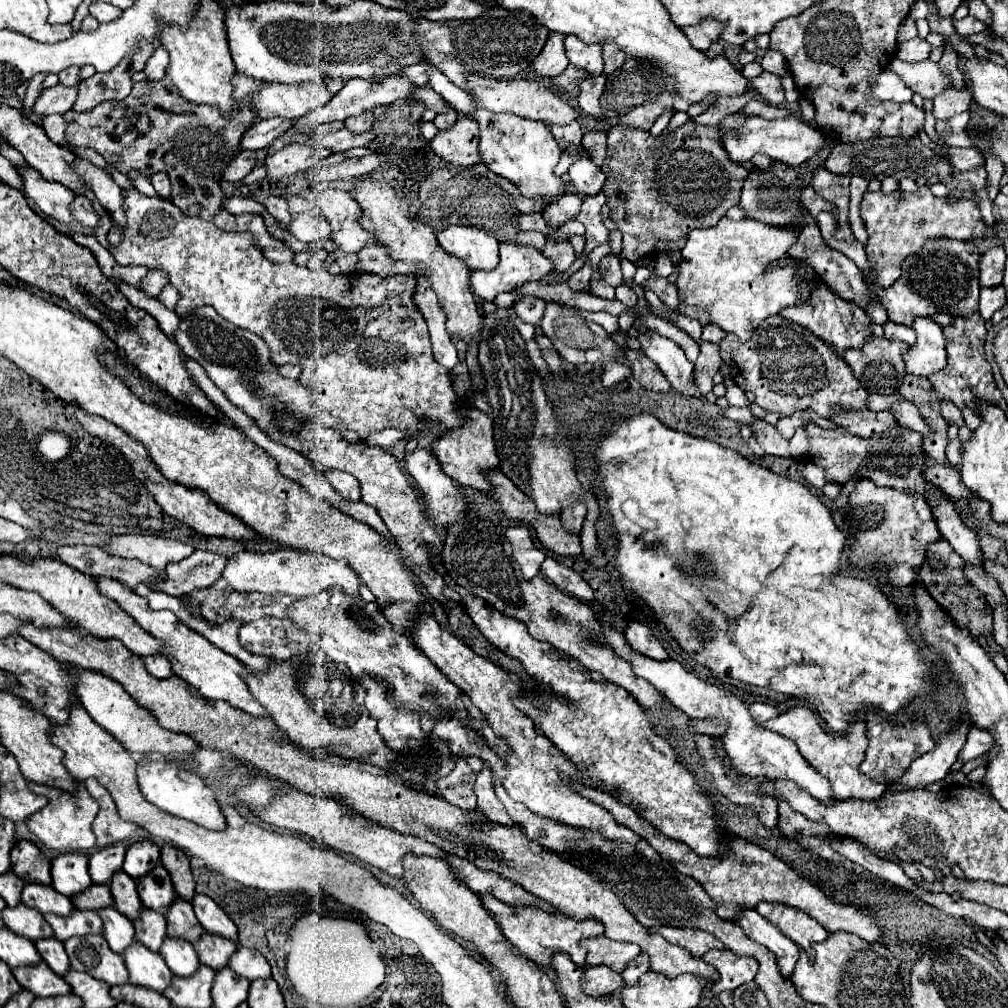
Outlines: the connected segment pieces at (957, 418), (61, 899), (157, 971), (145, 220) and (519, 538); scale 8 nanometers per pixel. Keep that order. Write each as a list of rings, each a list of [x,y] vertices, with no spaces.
[[[941,400],[941,416],[949,422],[949,424],[955,424],[955,426],[963,426],[963,418],[961,418],[961,412],[955,404],[951,404],[949,400]]]
[[[25,884],[23,888],[23,902],[31,908],[37,908],[41,914],[53,912],[59,916],[67,916],[73,910],[73,904],[61,892],[55,892],[51,886],[43,884]]]
[[[137,940],[127,948],[127,952],[123,952],[123,958],[129,970],[131,984],[163,992],[173,978],[163,956],[159,952],[143,948],[143,944],[139,944]]]
[[[133,186],[123,190],[123,210],[125,228],[121,232],[121,244],[111,248],[117,264],[165,268],[171,284],[181,292],[175,308],[179,316],[197,306],[211,304],[227,322],[261,336],[275,364],[299,364],[303,368],[301,384],[311,388],[315,410],[327,410],[349,430],[361,434],[361,438],[387,426],[399,428],[407,436],[419,434],[421,430],[431,436],[441,436],[443,430],[465,422],[461,400],[453,392],[449,372],[435,362],[427,324],[415,308],[413,274],[379,278],[365,272],[331,274],[327,268],[309,270],[295,262],[275,264],[255,246],[251,232],[223,232],[207,220],[187,216],[169,200],[149,198]]]
[[[511,526],[505,530],[507,540],[513,548],[513,558],[521,566],[521,572],[527,580],[535,578],[539,574],[541,562],[545,560],[545,552],[535,546],[531,530],[527,526]]]

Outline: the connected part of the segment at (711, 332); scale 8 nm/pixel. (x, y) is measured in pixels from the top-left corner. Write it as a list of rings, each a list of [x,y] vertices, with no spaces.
[[[707,324],[703,328],[703,340],[705,342],[721,342],[723,336],[725,336],[725,332],[721,328],[717,328],[715,324]]]

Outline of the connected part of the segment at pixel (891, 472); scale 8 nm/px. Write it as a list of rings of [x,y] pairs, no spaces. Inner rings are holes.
[[[807,422],[807,434],[811,436],[811,448],[807,450],[807,458],[825,470],[825,480],[837,486],[847,484],[853,478],[869,478],[879,486],[889,486],[895,490],[911,490],[925,496],[925,488],[929,480],[925,478],[925,452],[923,452],[923,436],[919,432],[911,432],[909,428],[895,426],[891,432],[875,438],[859,438],[849,434],[843,428],[819,428],[813,422]]]

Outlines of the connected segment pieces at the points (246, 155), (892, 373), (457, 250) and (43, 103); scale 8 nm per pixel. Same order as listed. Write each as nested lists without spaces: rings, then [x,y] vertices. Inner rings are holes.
[[[263,148],[263,150],[255,150],[255,152],[251,152],[251,150],[243,150],[243,152],[241,152],[241,154],[227,166],[223,178],[225,178],[225,180],[233,180],[233,182],[243,180],[243,178],[257,166],[257,162],[261,162],[261,160],[267,158],[267,154],[269,154],[267,148]]]
[[[871,334],[863,348],[843,354],[843,360],[853,368],[855,378],[867,388],[867,392],[895,394],[905,376],[905,364],[901,360],[905,350],[907,344],[903,342]]]
[[[449,226],[437,234],[441,248],[459,256],[471,270],[495,270],[499,264],[499,240],[473,226]]]
[[[79,82],[75,86],[57,84],[53,88],[45,88],[43,94],[39,96],[39,100],[35,102],[35,114],[37,116],[65,114],[67,110],[71,110],[75,100],[77,100],[77,92],[79,92],[77,86],[79,86]]]

